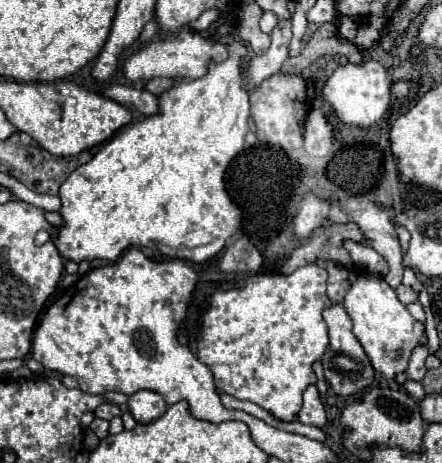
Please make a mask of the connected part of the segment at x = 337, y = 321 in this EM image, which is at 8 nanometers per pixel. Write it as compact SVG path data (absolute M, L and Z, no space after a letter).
M333 304L333 306L325 308L323 318L329 326L329 348L325 350L325 354L321 358L323 368L325 368L325 378L327 378L327 382L329 382L329 386L335 394L351 396L351 394L367 388L375 380L373 366L371 366L367 354L363 352L359 340L353 336L351 318L349 318L349 314L345 312L345 308L341 304Z

